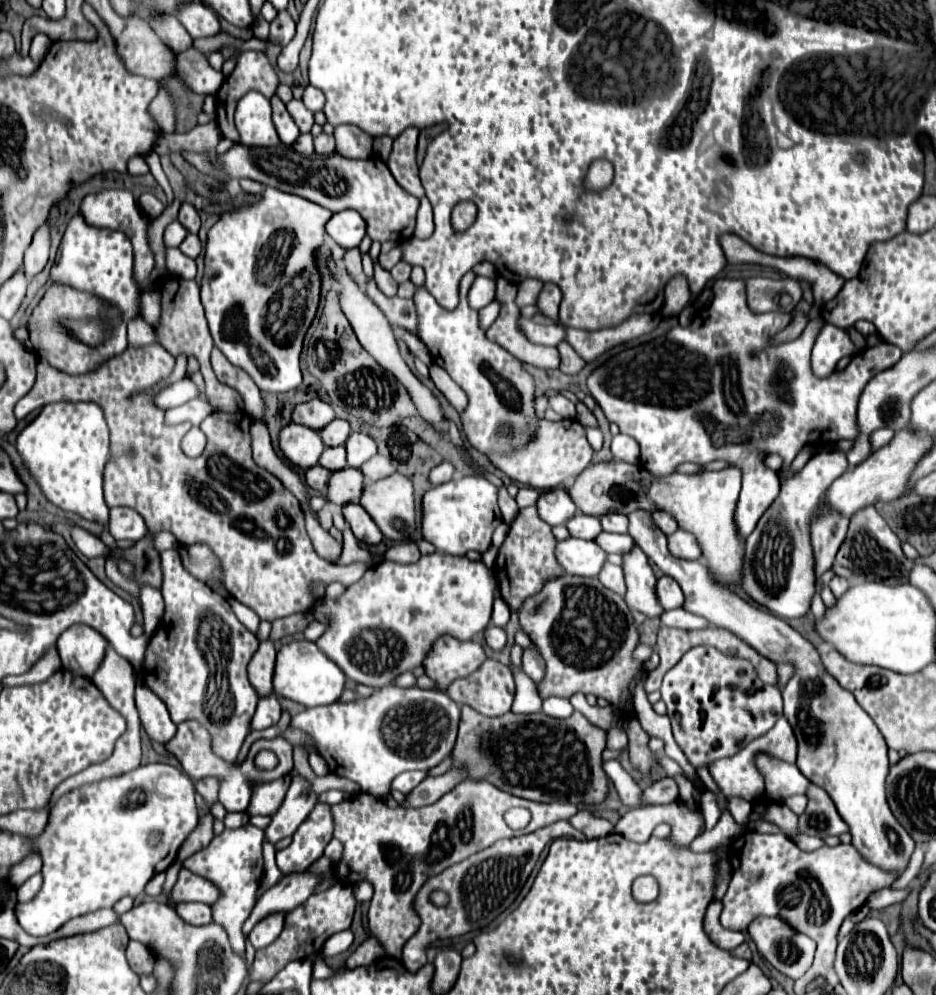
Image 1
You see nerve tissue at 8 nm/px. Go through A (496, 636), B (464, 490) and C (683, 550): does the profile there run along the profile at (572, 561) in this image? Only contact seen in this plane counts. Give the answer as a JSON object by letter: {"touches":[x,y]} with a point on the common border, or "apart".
{"A":"apart","B":"apart","C":"apart"}

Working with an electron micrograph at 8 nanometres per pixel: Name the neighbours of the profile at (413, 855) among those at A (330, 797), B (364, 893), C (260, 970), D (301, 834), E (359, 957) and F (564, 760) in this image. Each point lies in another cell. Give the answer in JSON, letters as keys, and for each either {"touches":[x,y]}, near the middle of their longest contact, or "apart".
{"A":{"touches":[339,802]},"B":{"touches":[370,884]},"C":{"touches":[345,881]},"D":{"touches":[332,820]},"E":{"touches":[378,943]},"F":{"touches":[520,796]}}

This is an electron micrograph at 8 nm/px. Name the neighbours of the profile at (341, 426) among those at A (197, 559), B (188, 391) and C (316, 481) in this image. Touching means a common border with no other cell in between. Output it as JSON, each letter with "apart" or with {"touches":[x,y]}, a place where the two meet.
{"A":"apart","B":"apart","C":"apart"}

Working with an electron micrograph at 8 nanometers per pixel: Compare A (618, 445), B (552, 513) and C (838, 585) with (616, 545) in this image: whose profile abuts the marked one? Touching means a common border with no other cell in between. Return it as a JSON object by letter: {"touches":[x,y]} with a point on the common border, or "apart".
{"A":"apart","B":"apart","C":"apart"}

